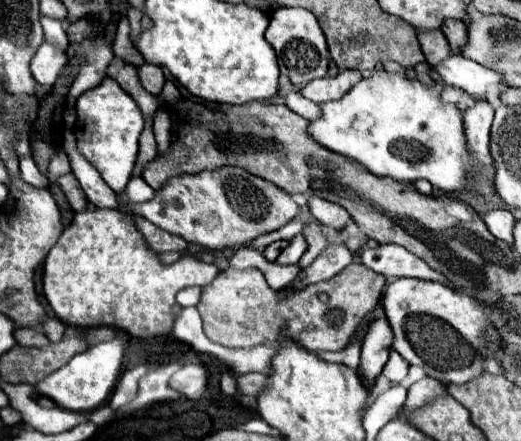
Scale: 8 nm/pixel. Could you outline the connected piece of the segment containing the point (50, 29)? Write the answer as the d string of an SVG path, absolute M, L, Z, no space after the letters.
M40 17L40 23L44 29L44 39L62 51L68 51L68 35L64 31L64 25L60 21L52 21L50 17Z

